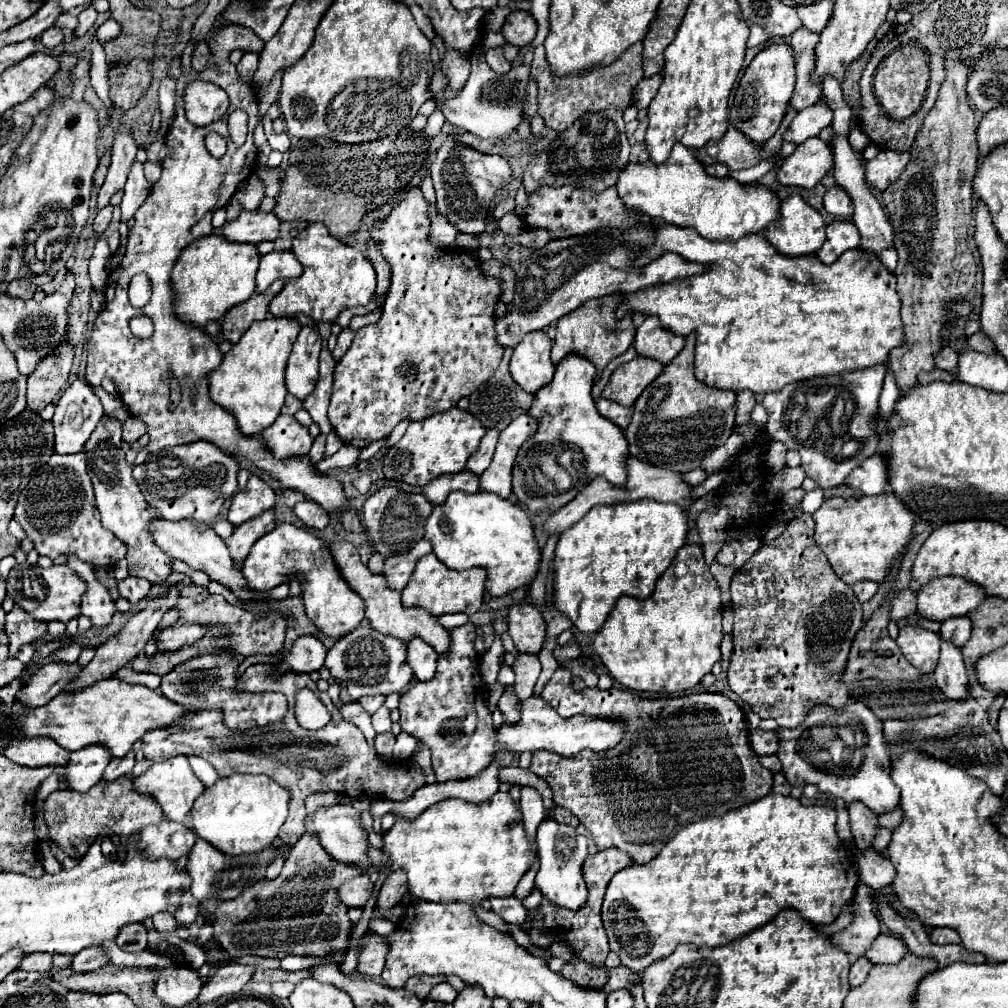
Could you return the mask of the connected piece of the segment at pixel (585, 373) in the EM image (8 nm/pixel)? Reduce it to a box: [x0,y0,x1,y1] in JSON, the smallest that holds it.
[512,354,628,514]

